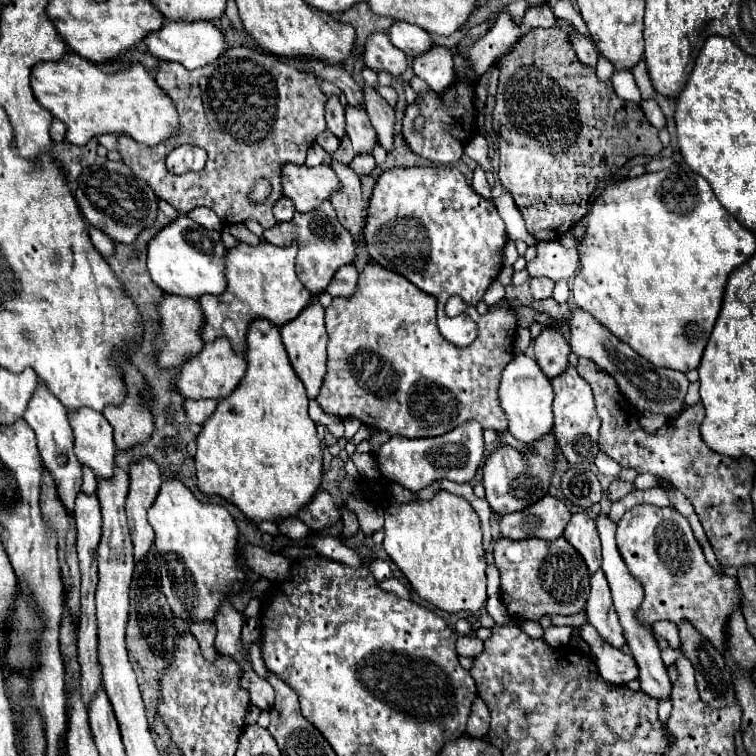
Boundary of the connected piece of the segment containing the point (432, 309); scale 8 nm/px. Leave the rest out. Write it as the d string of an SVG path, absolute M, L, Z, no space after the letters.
M368 263L358 277L354 297L336 297L326 309L328 371L316 401L328 415L338 419L354 417L366 427L390 433L390 437L438 437L470 419L478 421L484 429L504 431L508 421L498 405L496 391L502 369L514 357L516 315L512 307L496 309L486 315L478 315L472 307L472 319L478 325L476 341L464 349L448 343L436 325L436 299L422 293L406 281L406 277L378 263Z

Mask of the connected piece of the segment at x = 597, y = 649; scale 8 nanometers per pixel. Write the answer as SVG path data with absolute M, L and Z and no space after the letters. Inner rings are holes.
M590 623L580 627L580 635L592 647L592 657L596 659L598 671L608 683L626 685L638 679L638 665L634 657L606 643Z

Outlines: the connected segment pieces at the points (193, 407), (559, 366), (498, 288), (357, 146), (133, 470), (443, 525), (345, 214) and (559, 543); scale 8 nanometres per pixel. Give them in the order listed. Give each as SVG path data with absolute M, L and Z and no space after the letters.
M198 399L198 401L184 401L184 411L186 411L186 417L192 425L202 425L216 409L216 403L218 401L212 401L212 399Z
M552 327L542 329L540 335L534 339L536 363L550 379L554 379L568 367L568 353L570 345L564 341L562 333L554 331Z
M494 281L494 283L488 287L488 291L484 293L482 301L484 301L488 307L492 307L492 305L498 303L500 299L504 299L504 287L502 287L498 281Z
M346 105L346 135L352 139L354 153L372 153L376 143L376 131L368 121L368 115L360 107Z
M136 461L136 465L130 465L128 475L130 491L126 497L126 515L134 543L134 559L140 561L154 543L154 531L146 519L146 509L154 503L160 491L162 475L154 461Z
M448 491L436 493L430 501L390 501L384 507L384 549L388 557L402 569L416 593L442 611L478 613L486 603L486 557L482 549L482 523L470 501Z
M330 159L328 165L334 169L334 173L340 177L340 189L332 193L330 201L336 209L336 215L340 223L352 233L354 239L358 239L358 233L364 225L364 207L362 207L362 191L360 191L360 179L348 165Z
M500 537L494 543L494 561L500 571L500 597L512 617L536 621L544 615L576 615L584 609L590 589L590 573L588 567L584 565L584 559L580 559L580 553L576 553L576 549L572 549L572 545L564 537L558 537L556 541L540 541L540 539L510 541L506 537Z

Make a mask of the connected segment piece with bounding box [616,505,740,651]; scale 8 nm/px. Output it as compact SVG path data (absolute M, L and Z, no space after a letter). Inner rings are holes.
M636 505L618 521L616 543L630 573L644 587L638 619L648 625L660 619L672 623L688 619L720 651L724 645L724 627L734 603L740 601L740 591L734 577L720 577L706 563L688 519L674 507Z

